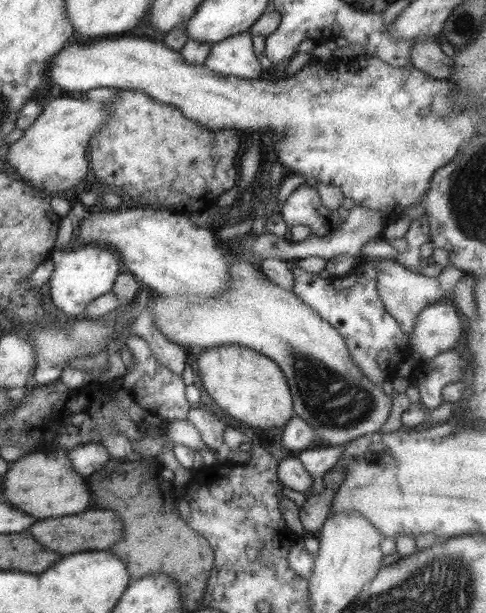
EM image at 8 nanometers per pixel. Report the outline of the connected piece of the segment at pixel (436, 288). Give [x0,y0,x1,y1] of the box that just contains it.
[362,258,448,336]

